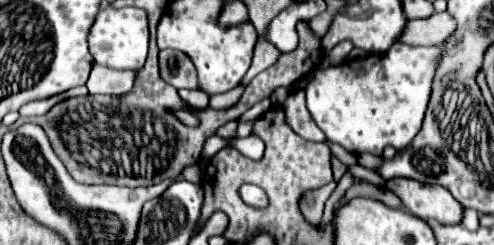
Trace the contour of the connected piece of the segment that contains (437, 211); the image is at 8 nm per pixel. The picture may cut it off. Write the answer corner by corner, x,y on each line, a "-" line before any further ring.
390,179
386,181
386,189
390,189
406,207
408,213
432,223
460,223
462,221
462,205
440,185
420,183
416,179

